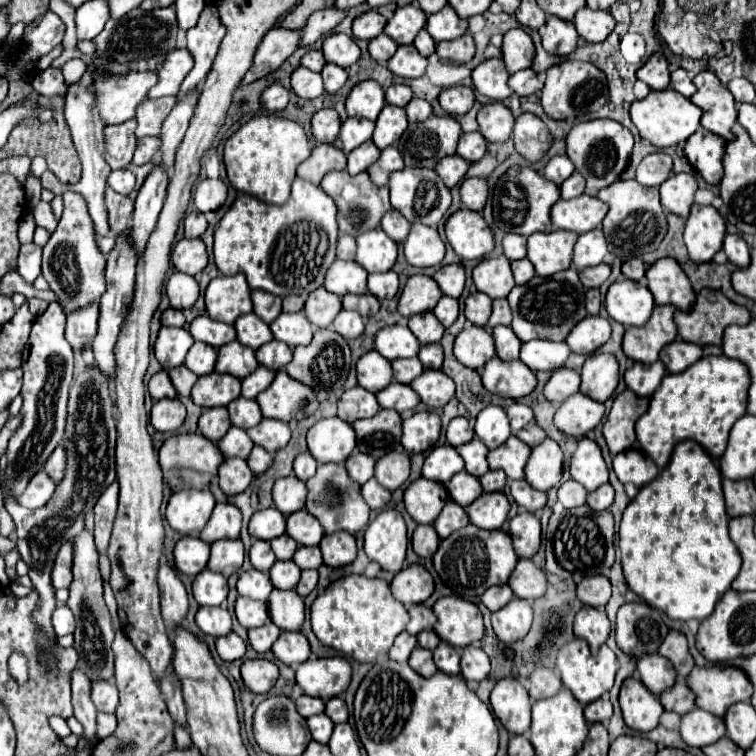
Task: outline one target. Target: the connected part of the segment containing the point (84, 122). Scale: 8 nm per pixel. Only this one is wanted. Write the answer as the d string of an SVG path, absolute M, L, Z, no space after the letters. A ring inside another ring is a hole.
M84 73L84 77L68 87L68 93L66 93L66 105L64 105L64 117L66 117L66 123L72 131L72 141L76 145L76 151L78 151L78 157L82 161L82 179L74 185L64 185L58 181L58 177L52 173L52 171L44 171L42 175L42 187L52 191L54 195L58 193L66 193L66 191L74 191L74 193L80 193L88 205L88 213L96 225L96 233L98 235L106 235L108 233L108 213L106 213L106 201L104 201L104 189L106 189L106 177L110 173L108 169L108 163L104 161L104 139L102 139L102 129L104 129L104 123L100 121L100 117L96 117L96 109L92 109L92 75L90 73Z

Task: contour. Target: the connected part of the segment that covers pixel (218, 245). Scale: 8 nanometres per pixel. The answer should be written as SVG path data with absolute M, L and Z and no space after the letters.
M296 177L292 183L292 195L284 205L268 205L246 193L238 195L234 205L220 219L218 229L214 233L214 257L216 267L222 275L244 273L250 289L264 289L278 297L286 297L292 293L308 297L314 289L322 287L326 269L336 259L336 239L336 203L318 185Z

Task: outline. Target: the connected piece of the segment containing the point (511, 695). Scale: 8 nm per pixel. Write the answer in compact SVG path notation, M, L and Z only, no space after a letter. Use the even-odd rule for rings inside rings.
M504 677L490 693L494 715L510 731L510 735L522 735L531 726L531 699L528 691L514 677Z

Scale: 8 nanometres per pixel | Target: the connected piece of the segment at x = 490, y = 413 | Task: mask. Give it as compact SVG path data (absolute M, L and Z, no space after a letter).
M496 405L484 407L476 417L476 435L488 449L500 447L512 435L504 409Z

